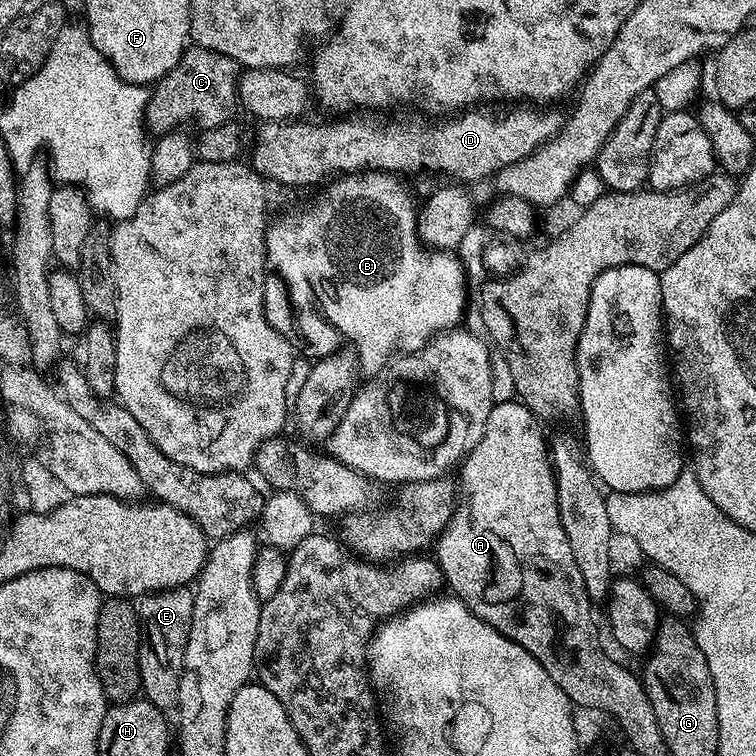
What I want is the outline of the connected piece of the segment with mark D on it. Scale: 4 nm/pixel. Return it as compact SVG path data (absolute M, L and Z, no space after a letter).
M476 106L471 110L461 111L453 120L440 120L437 124L403 124L400 120L348 120L352 118L340 118L337 124L304 124L305 122L264 122L259 125L260 129L256 132L256 145L251 145L250 156L252 152L252 160L250 166L265 181L273 180L276 184L285 184L288 188L308 188L311 184L323 185L325 182L331 181L333 178L351 174L354 172L363 172L365 170L375 170L378 172L387 172L389 174L401 174L400 172L416 172L420 167L429 168L432 172L445 172L448 176L457 176L455 178L460 182L484 182L489 178L495 177L496 173L506 166L518 162L520 159L526 158L532 152L536 152L544 145L547 140L552 140L558 133L560 127L563 126L565 117L559 116L552 106L508 106L505 112L491 112L491 107Z

